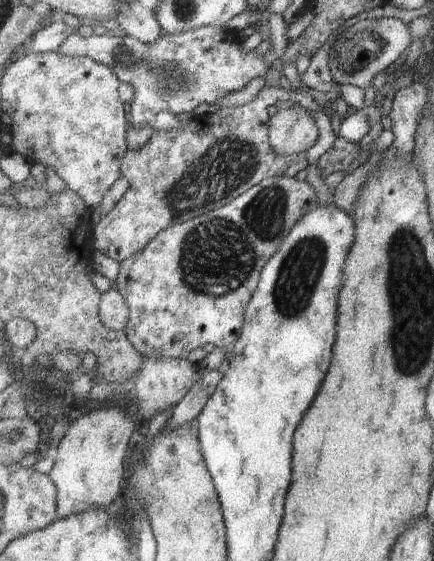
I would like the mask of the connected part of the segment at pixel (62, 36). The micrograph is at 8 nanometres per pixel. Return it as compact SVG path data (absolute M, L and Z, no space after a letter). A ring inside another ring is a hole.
M62 20L50 24L45 29L38 31L25 45L23 52L49 53L59 51L60 47L72 36L78 34L78 27L70 26Z

